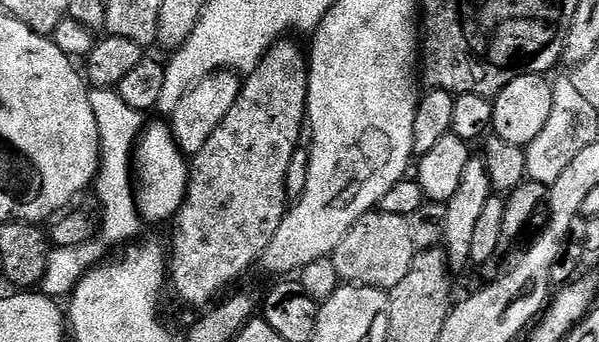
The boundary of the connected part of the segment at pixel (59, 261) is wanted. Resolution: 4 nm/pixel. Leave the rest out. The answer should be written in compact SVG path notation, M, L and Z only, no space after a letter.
M92 90L89 91L88 97L90 98L90 106L94 106L94 118L98 122L98 134L100 135L100 170L96 173L94 181L94 195L98 205L98 227L95 236L87 244L79 244L69 248L53 247L51 249L49 265L46 266L46 274L38 288L43 295L53 298L71 297L72 291L76 289L80 279L105 259L103 248L112 248L115 244L120 244L119 246L127 245L141 235L139 232L142 217L136 208L136 193L134 191L134 180L130 175L130 165L134 160L136 142L139 140L141 131L146 124L145 113L121 104L120 95L114 90Z

